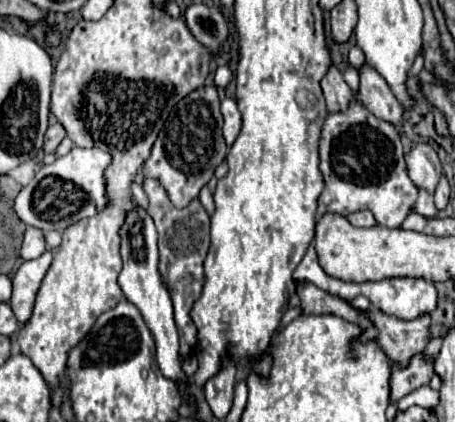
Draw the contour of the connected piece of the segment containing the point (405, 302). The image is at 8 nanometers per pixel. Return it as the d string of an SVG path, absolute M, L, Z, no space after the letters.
M383 279L383 281L369 281L369 283L349 283L345 289L341 289L341 297L351 301L357 295L365 295L373 307L381 309L387 315L395 315L403 321L411 321L415 317L421 317L423 313L431 313L437 309L437 289L433 283L427 283L425 279Z

